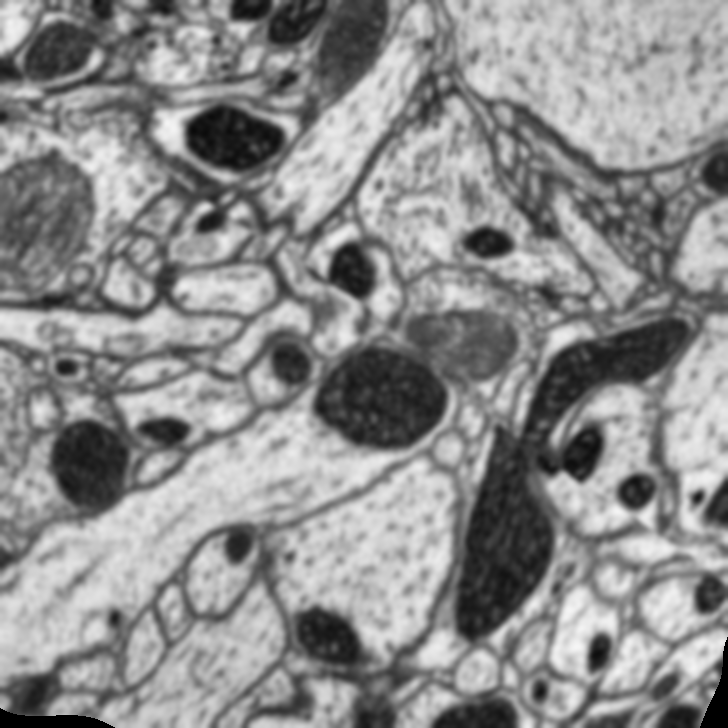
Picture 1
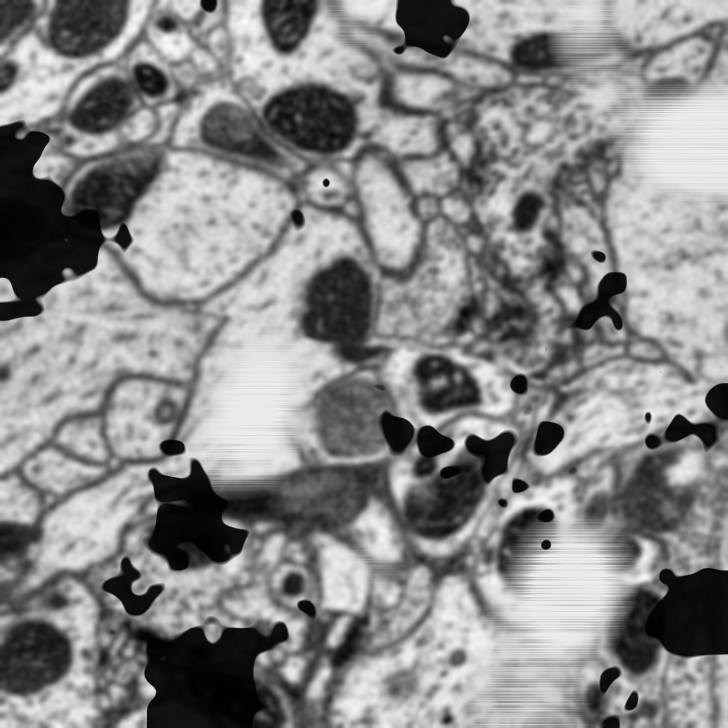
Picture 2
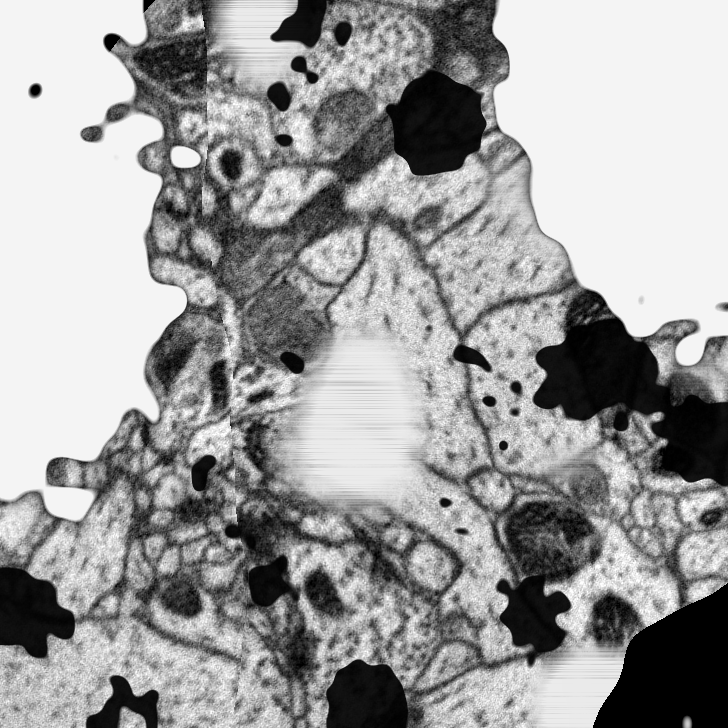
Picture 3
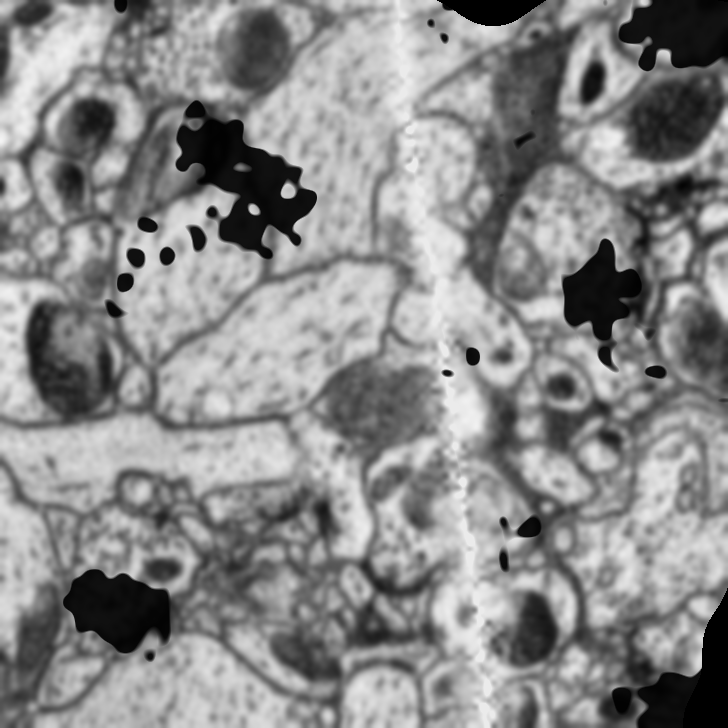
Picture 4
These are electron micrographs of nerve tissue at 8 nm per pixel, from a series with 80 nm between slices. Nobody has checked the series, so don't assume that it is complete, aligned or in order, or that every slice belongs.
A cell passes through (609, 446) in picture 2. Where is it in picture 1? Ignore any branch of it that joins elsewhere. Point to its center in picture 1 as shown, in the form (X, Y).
(324, 162)

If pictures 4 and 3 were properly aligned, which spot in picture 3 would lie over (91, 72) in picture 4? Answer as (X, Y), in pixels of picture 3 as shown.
(719, 373)

